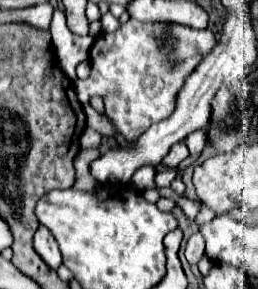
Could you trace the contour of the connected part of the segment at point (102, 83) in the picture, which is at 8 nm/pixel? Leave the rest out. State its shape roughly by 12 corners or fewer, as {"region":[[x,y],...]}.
{"region":[[128,20],[90,48],[102,96],[126,140],[174,110],[212,30]]}

